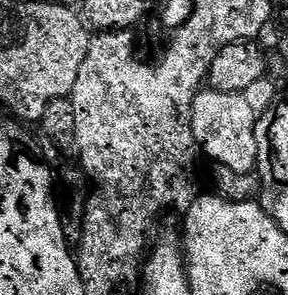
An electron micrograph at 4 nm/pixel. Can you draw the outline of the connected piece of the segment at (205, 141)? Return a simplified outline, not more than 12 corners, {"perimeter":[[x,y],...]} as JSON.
{"perimeter":[[197,91],[193,135],[210,163],[257,168],[244,93]]}

